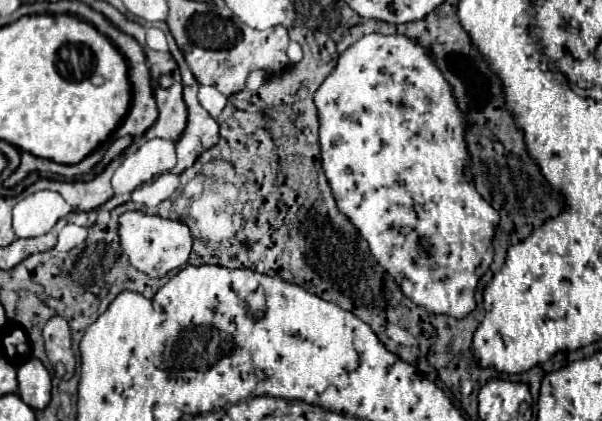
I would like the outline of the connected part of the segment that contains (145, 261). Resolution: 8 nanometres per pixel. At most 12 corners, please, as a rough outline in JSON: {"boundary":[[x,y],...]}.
{"boundary":[[142,210],[118,216],[120,248],[150,278],[184,266],[184,222]]}

